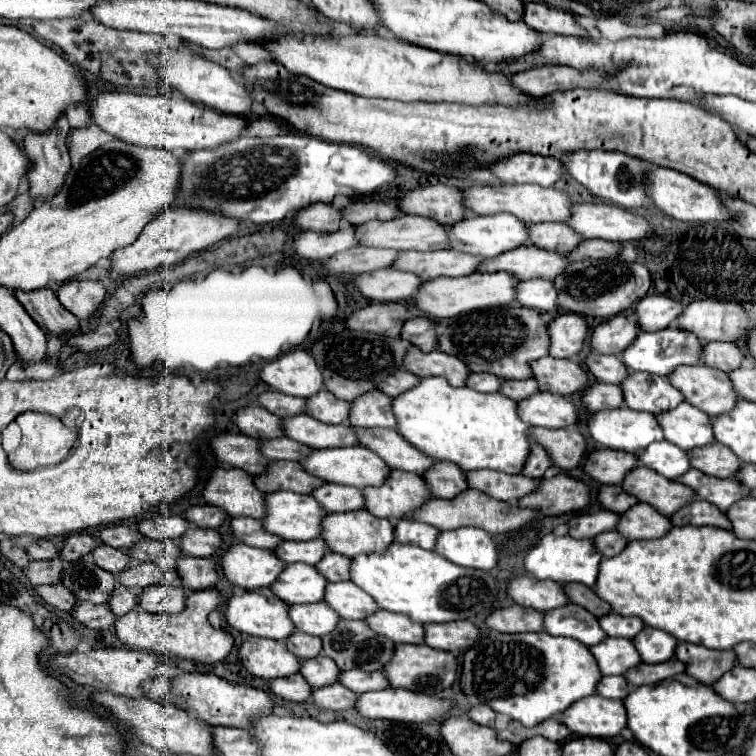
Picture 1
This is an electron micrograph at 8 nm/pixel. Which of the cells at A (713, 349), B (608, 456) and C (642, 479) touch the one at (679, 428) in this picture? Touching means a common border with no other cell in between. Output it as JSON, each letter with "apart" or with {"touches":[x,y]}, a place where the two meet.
{"A":"apart","B":"apart","C":"apart"}

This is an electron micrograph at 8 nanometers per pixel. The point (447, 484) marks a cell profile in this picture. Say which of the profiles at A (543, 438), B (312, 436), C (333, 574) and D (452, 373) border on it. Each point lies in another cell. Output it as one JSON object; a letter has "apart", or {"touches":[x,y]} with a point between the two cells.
{"A":"apart","B":"apart","C":"apart","D":"apart"}

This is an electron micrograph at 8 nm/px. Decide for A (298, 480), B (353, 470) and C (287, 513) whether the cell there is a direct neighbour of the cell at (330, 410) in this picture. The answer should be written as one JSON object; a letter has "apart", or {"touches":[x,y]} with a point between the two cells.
{"A":"apart","B":"apart","C":"apart"}

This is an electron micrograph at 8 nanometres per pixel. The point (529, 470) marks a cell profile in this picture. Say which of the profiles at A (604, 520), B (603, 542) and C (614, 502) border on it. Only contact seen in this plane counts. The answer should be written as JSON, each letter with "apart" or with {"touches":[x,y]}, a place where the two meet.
{"A":"apart","B":"apart","C":"apart"}

